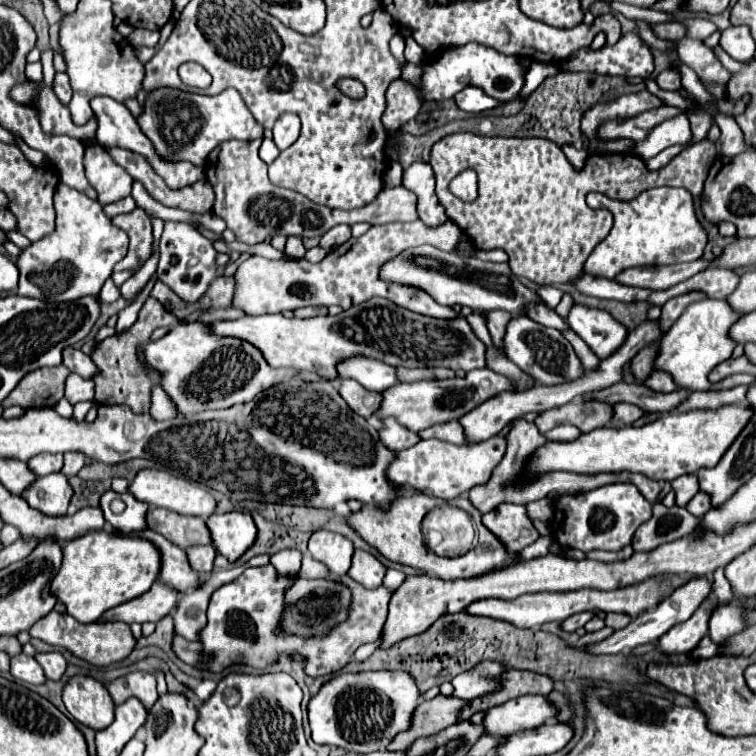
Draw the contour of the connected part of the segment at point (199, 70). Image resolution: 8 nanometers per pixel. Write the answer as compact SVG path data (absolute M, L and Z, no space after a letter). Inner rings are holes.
M183 63L178 74L185 85L194 88L207 88L212 82L211 75L199 63Z

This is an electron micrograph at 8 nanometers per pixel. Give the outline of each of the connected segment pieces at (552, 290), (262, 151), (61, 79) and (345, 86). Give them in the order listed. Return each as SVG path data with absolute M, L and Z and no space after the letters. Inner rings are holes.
M541 287L541 289L537 289L537 293L539 293L539 297L541 297L551 309L555 309L557 303L561 301L561 289L557 289L557 287Z
M263 139L261 147L259 147L259 157L261 157L265 163L271 163L277 155L279 155L279 149L277 149L277 145L273 143L273 139Z
M55 73L53 91L55 91L55 95L59 97L59 101L61 101L63 105L69 103L73 91L71 91L71 87L69 87L69 77L67 77L67 73Z
M339 79L337 81L337 89L341 89L349 97L361 97L361 95L365 95L365 87L357 79Z

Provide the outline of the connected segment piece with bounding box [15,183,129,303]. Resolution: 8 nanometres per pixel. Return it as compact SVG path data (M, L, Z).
M59 183L55 189L55 211L55 231L49 237L43 237L25 247L15 263L21 273L17 293L47 303L99 295L103 283L113 273L113 265L127 253L129 239L125 231L111 223L99 201L93 201L79 191L65 187L63 183Z

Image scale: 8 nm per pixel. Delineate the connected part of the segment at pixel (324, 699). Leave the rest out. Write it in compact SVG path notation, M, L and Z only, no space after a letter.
M359 671L339 673L309 701L311 737L319 745L335 745L349 753L385 749L397 733L411 727L421 691L407 671Z

